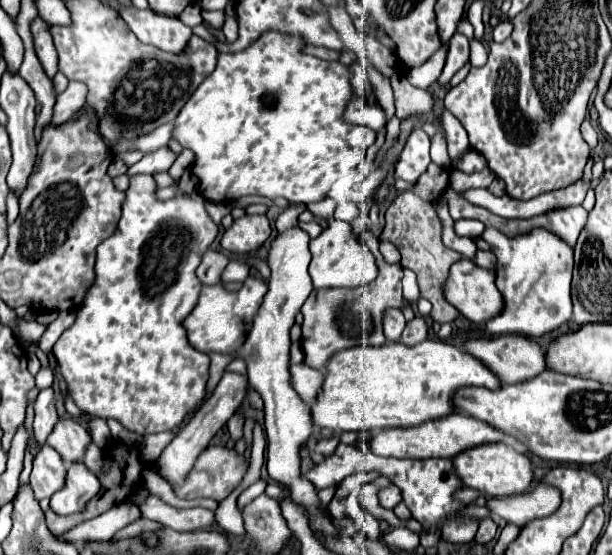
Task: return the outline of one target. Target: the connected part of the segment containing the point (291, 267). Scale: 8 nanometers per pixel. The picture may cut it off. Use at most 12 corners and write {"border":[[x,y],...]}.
{"border":[[309,241],[271,243],[269,291],[239,349],[265,403],[267,469],[317,539],[339,537],[299,449],[313,417],[289,331],[313,291]]}

